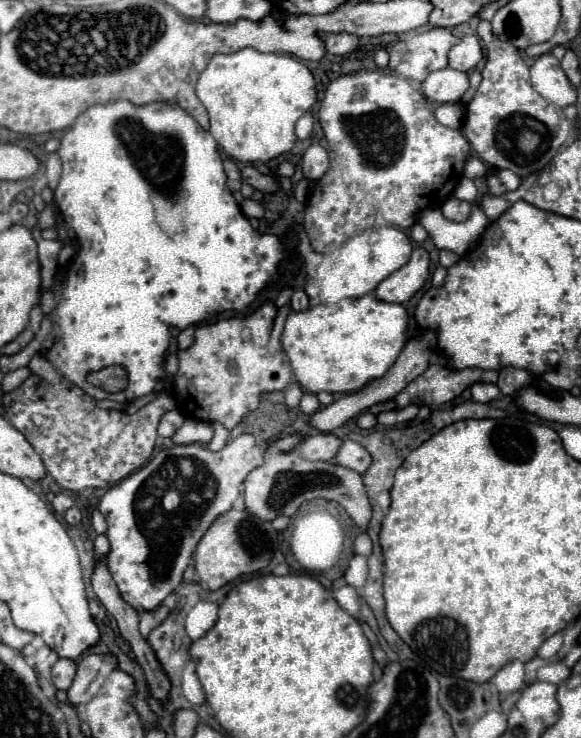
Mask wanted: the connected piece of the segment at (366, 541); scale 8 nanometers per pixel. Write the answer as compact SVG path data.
M360 533L356 537L356 541L354 541L354 553L356 555L364 555L364 557L368 557L372 553L372 541L370 541L370 537L366 533Z

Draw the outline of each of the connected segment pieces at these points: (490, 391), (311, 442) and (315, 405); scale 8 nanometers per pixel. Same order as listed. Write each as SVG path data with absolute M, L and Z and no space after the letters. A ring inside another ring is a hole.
M472 385L470 393L472 399L478 403L490 403L492 399L500 397L500 389L496 385Z
M318 433L304 439L304 443L298 447L298 455L306 461L330 461L340 443L342 441L332 433Z
M304 393L302 401L300 401L300 411L302 411L302 413L308 413L308 415L312 415L312 413L316 413L318 409L320 409L318 397L316 397L314 393Z

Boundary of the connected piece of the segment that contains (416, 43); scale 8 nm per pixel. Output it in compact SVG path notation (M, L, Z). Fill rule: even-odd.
M430 27L426 31L406 37L406 53L396 69L404 79L424 81L432 71L448 65L448 51L456 45L458 37L450 29Z

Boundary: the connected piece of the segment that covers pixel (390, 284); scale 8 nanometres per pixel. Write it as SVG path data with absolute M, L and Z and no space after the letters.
M418 247L414 249L410 261L400 267L396 273L388 275L374 291L376 299L386 301L386 303L404 303L408 301L426 281L428 277L428 267L430 259L426 249Z

